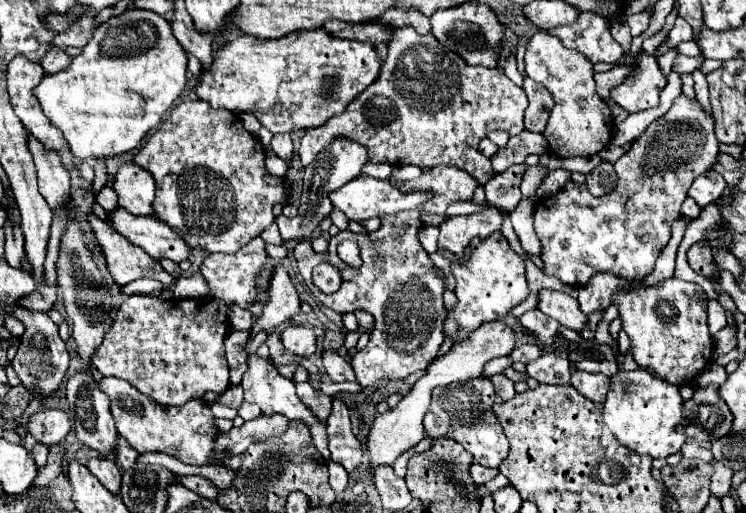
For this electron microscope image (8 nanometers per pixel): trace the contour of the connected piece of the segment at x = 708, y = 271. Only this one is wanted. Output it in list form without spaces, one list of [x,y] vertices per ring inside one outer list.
[[[704,239],[704,241],[698,241],[694,243],[690,249],[688,249],[688,263],[690,267],[704,275],[704,277],[712,277],[714,273],[714,255],[712,255],[712,245]]]

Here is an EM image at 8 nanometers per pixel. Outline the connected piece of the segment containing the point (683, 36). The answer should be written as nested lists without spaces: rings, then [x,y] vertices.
[[[678,16],[674,27],[669,32],[668,40],[662,43],[655,53],[658,59],[660,56],[666,54],[669,50],[675,49],[681,42],[690,41],[693,39],[693,29],[686,22],[685,19]]]

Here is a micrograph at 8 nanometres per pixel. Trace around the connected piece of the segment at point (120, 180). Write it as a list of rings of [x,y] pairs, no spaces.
[[[134,163],[122,165],[114,179],[114,191],[118,193],[118,205],[126,211],[134,215],[154,215],[152,201],[156,183],[146,169]]]

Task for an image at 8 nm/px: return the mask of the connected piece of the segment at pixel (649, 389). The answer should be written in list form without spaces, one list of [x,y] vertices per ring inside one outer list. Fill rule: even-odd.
[[[644,369],[618,371],[610,377],[608,399],[604,403],[604,423],[620,443],[640,455],[668,457],[686,443],[686,413],[682,413],[682,397],[676,385],[650,375]]]

